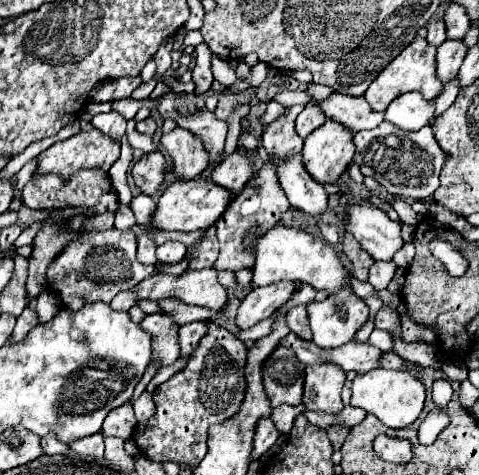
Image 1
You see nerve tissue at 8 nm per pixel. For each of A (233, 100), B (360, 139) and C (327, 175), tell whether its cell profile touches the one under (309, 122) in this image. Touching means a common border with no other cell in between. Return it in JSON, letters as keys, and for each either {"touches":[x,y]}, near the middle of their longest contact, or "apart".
{"A":"apart","B":"apart","C":{"touches":[316,127]}}

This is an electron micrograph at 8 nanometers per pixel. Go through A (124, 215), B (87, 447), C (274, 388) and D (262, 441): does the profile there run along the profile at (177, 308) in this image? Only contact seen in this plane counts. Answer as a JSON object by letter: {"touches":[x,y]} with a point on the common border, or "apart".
{"A":"apart","B":"apart","C":"apart","D":"apart"}

